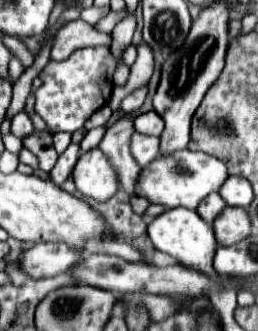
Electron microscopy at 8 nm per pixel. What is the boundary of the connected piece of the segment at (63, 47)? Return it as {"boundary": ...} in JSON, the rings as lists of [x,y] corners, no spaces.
{"boundary":[[[75,20],[59,28],[55,34],[55,44],[51,50],[51,60],[65,60],[71,56],[73,50],[81,46],[111,46],[111,36],[93,30],[91,24],[83,20]]]}

